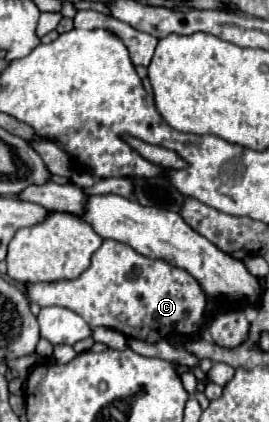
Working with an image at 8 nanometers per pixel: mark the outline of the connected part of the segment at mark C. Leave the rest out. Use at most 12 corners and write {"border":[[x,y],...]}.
{"border":[[106,239],[72,281],[28,285],[90,327],[192,337],[206,295],[184,269]]}

